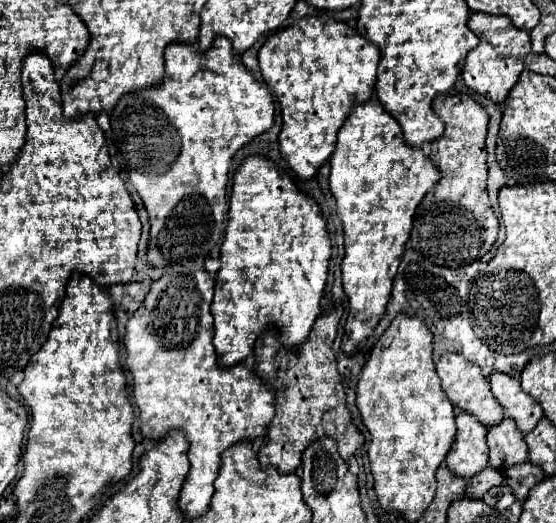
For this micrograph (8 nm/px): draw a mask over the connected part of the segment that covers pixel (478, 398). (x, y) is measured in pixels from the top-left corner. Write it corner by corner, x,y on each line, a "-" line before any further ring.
443,352
439,362
437,362
437,374
441,378
445,394
449,396
449,400
453,402
455,408
459,408
461,412
471,412
487,428
495,426
495,424
499,424
499,420
503,420
503,416
505,416
503,406
499,406
495,396
491,394
489,382
483,376
483,372
481,372
481,368
477,364
469,362
465,356
461,356
457,352

